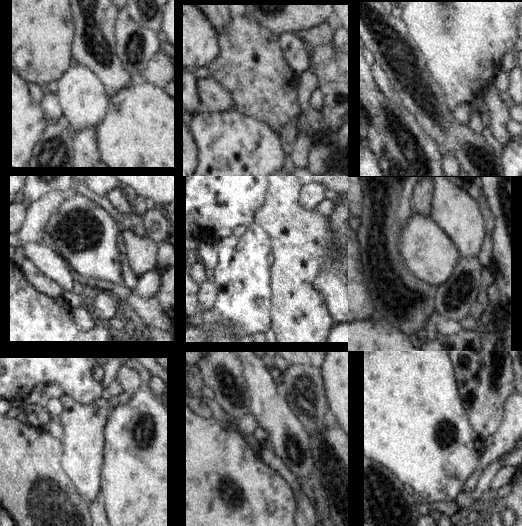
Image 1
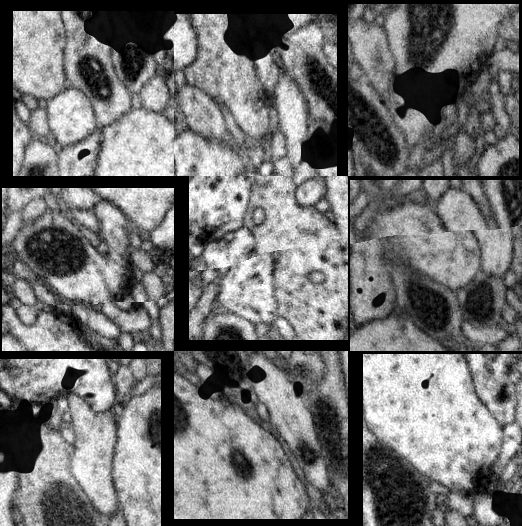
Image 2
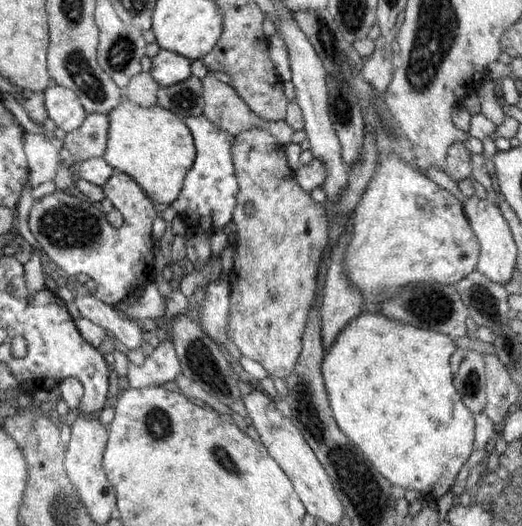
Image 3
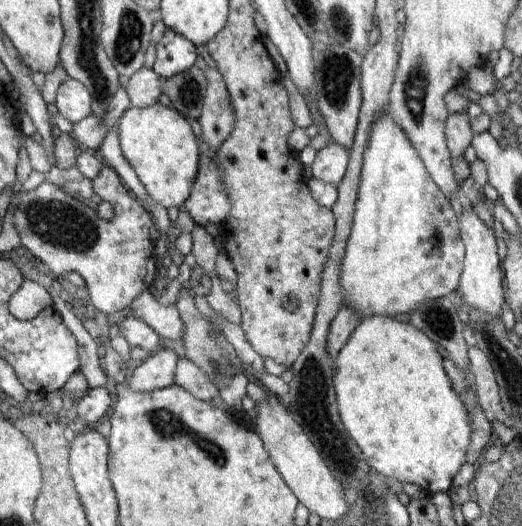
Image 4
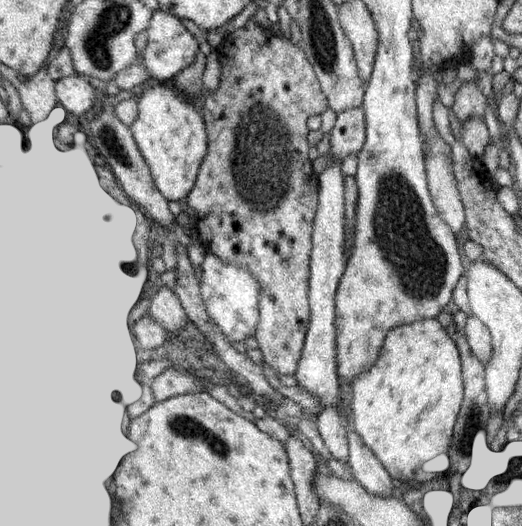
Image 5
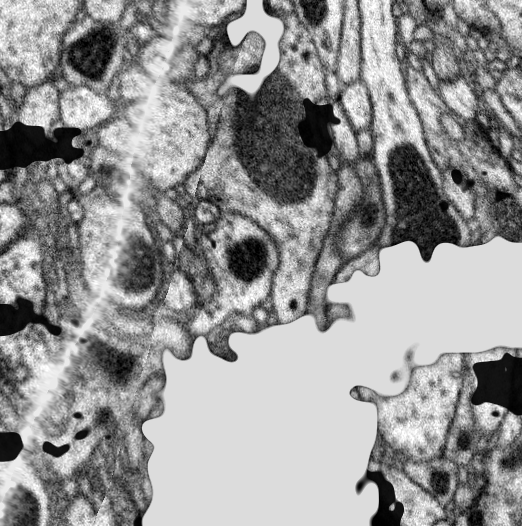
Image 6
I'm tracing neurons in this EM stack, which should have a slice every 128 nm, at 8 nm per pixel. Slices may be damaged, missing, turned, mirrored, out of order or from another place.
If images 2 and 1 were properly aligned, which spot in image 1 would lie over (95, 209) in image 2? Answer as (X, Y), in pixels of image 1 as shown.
(116, 181)

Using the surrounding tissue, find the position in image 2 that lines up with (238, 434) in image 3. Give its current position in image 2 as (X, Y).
(251, 418)

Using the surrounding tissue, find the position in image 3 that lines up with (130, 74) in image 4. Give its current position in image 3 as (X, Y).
(125, 81)

